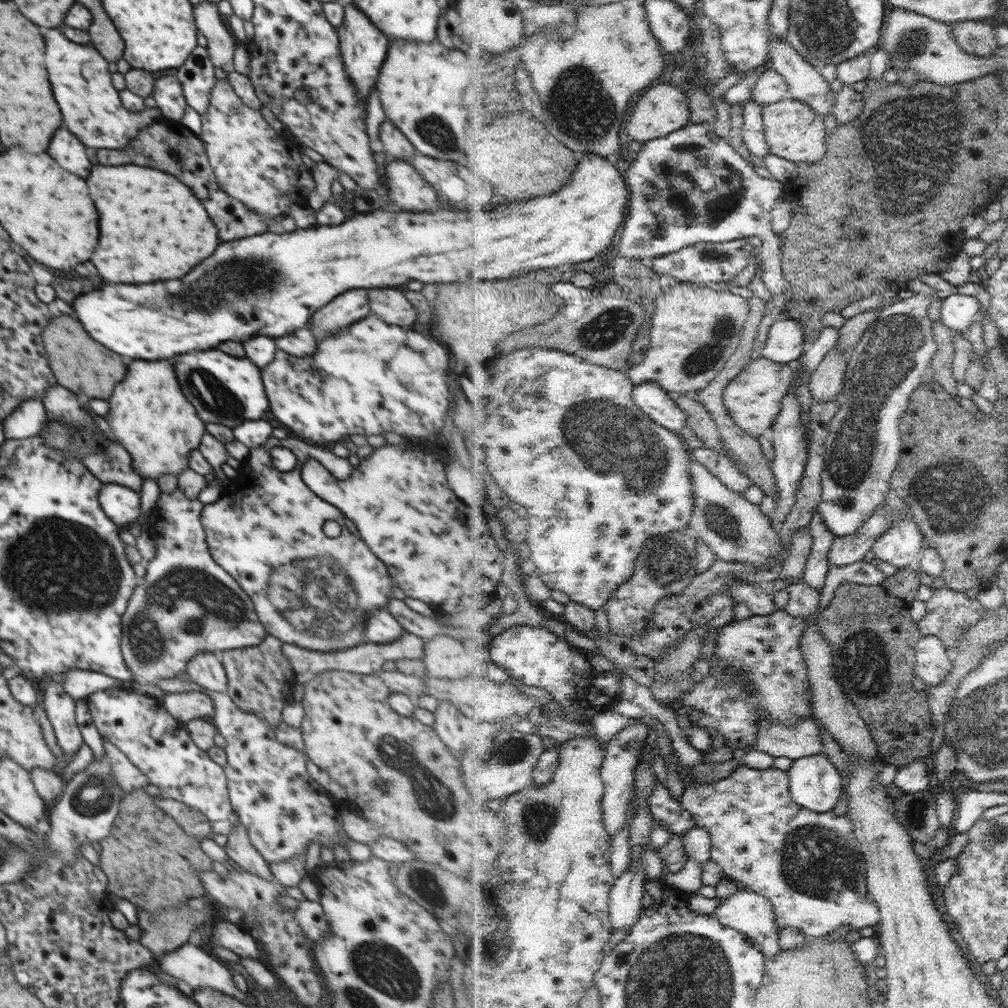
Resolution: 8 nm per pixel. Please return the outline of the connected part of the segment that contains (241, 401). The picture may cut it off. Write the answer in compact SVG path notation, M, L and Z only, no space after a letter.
M208 350L208 352L188 352L182 356L174 356L170 364L174 364L182 394L196 408L198 418L202 422L234 428L247 420L262 418L264 412L268 410L268 398L262 386L260 368L256 368L248 358L234 358L220 350Z

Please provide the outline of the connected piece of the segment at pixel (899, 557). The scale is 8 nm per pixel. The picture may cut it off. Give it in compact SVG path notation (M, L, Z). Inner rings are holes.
M914 519L896 521L875 544L873 554L876 559L890 563L899 570L915 566L914 558L922 550L922 535Z

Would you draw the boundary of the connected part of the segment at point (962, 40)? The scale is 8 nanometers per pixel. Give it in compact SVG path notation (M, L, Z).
M976 20L958 21L950 24L957 43L968 53L989 57L998 48L994 27Z

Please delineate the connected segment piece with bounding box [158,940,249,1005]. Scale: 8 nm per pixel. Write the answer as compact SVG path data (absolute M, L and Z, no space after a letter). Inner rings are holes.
M198 940L183 944L158 961L161 970L184 980L192 988L211 988L249 1004L249 997L234 984L232 969L202 948Z

